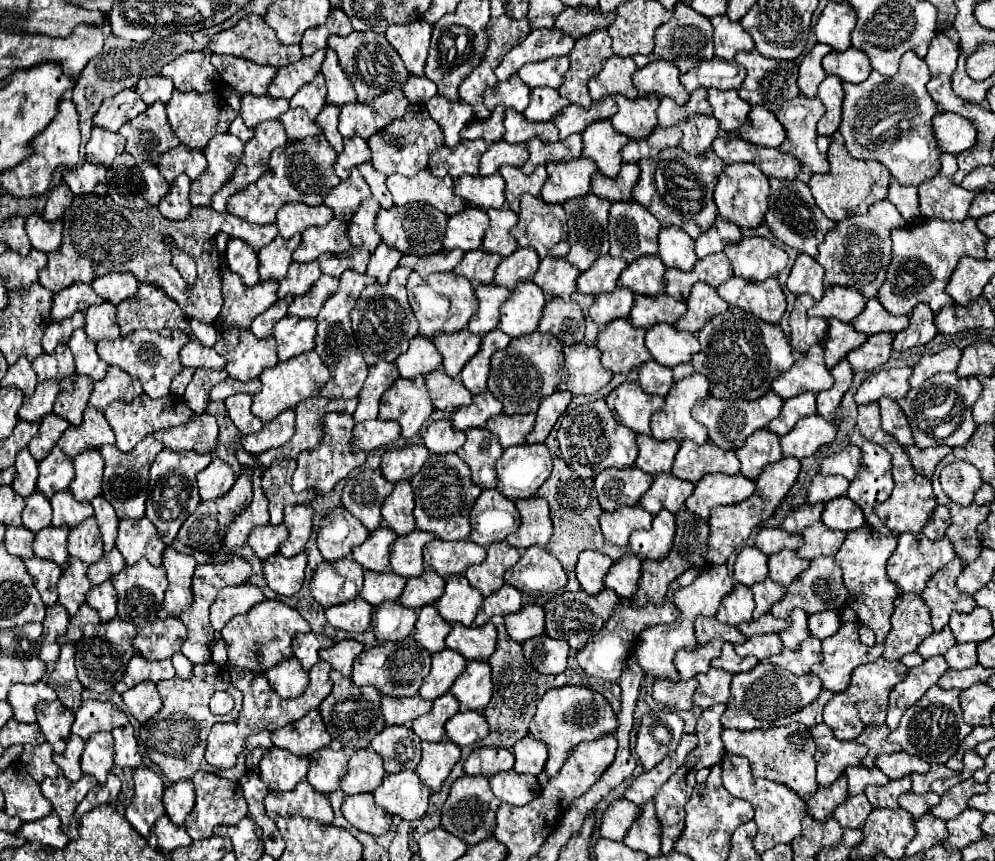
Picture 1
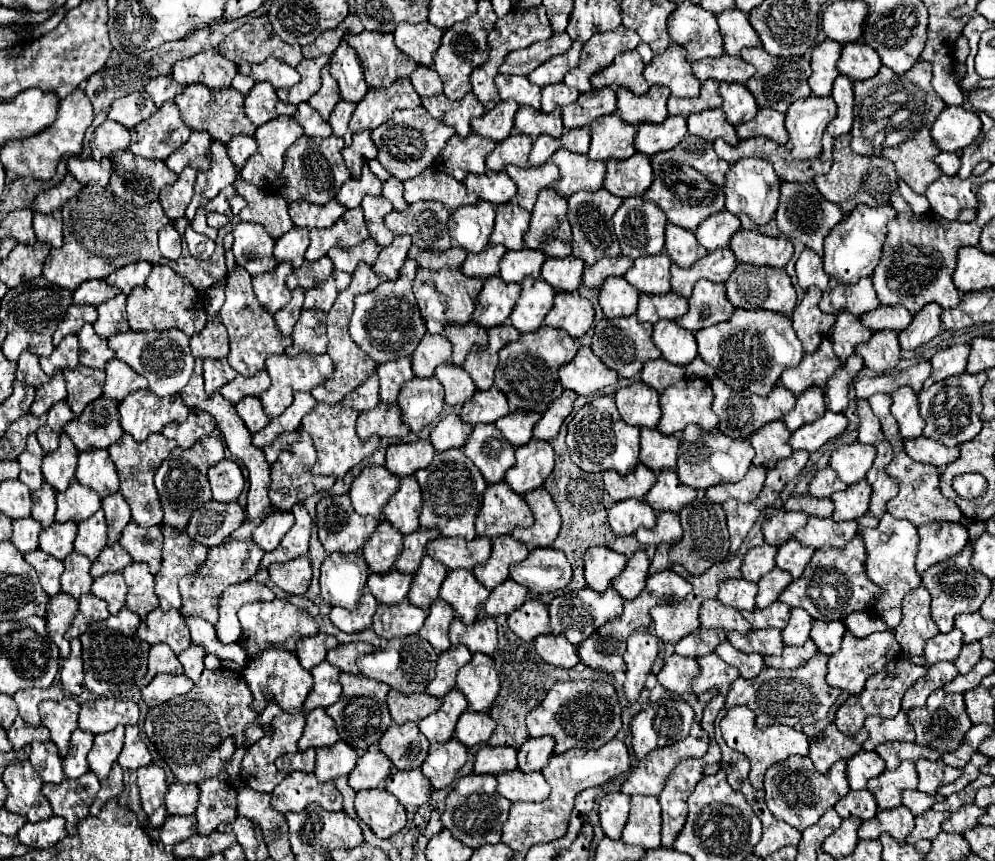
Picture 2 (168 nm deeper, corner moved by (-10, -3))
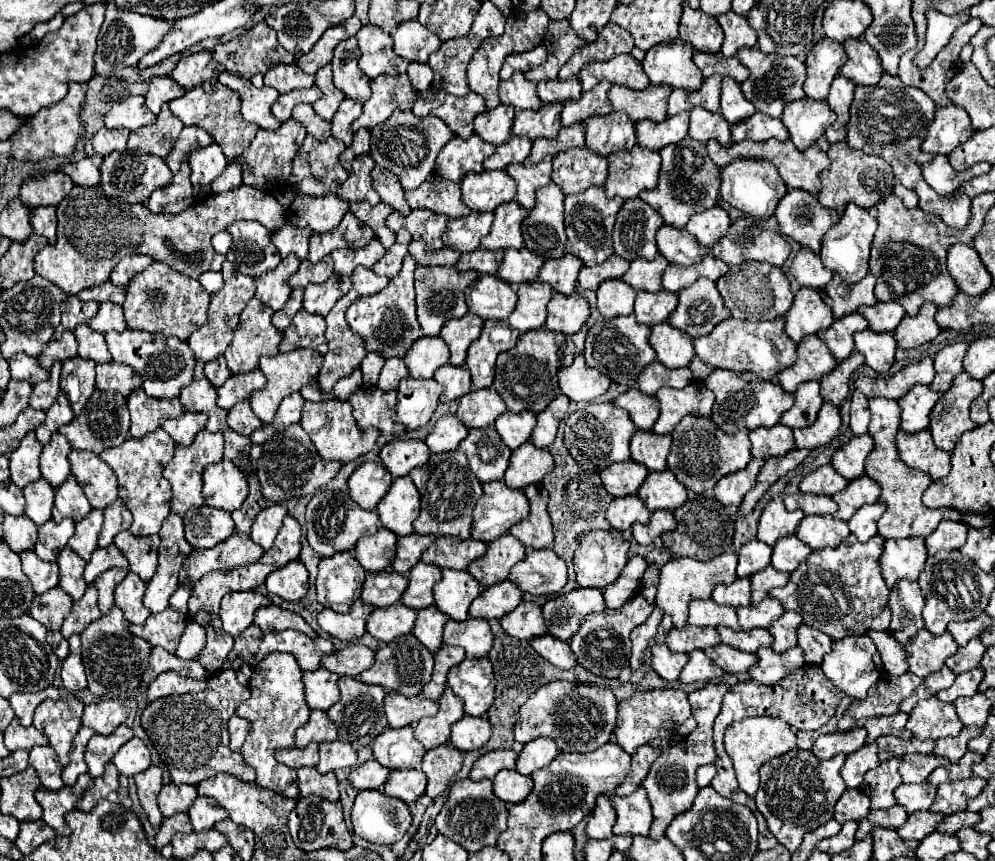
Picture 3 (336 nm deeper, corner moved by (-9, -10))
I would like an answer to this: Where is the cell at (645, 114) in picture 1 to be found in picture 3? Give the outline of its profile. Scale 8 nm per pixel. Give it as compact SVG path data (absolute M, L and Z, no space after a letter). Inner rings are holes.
M621 85L609 89L609 99L615 111L625 111L633 123L641 119L651 119L655 123L665 121L665 101L671 95L667 87L649 85L645 91L633 91Z

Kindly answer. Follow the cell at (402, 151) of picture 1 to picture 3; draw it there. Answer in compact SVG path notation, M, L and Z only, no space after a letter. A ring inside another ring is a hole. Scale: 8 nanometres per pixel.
M393 111L385 123L373 127L369 155L375 165L397 175L403 189L413 189L433 173L437 153L451 137L453 131L439 117L415 117L411 111Z

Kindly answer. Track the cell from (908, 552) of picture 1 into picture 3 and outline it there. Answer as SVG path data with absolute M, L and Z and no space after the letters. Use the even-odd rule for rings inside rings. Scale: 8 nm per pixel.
M941 521L939 527L925 539L927 555L959 549L965 543L965 539L967 539L967 525L965 523Z

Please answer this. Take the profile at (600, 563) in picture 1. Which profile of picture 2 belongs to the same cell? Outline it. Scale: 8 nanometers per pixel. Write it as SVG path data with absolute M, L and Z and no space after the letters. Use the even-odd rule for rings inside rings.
M594 546L584 554L586 584L598 592L606 590L610 582L624 570L626 556L604 546Z

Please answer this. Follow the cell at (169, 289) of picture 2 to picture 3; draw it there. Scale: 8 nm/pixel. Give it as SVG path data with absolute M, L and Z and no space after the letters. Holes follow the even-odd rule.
M153 261L141 275L137 275L137 279L133 279L133 283L129 283L123 311L127 325L131 313L131 329L175 335L181 341L187 341L187 337L207 321L207 305L209 293L199 281L173 271L165 263Z

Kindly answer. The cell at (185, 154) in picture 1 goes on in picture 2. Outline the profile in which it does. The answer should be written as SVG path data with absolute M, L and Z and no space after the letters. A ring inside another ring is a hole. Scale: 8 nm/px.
M192 132L188 142L178 148L178 152L170 154L166 164L172 172L180 174L186 166L192 166L196 170L208 168L210 166L210 142L212 138L208 132Z

